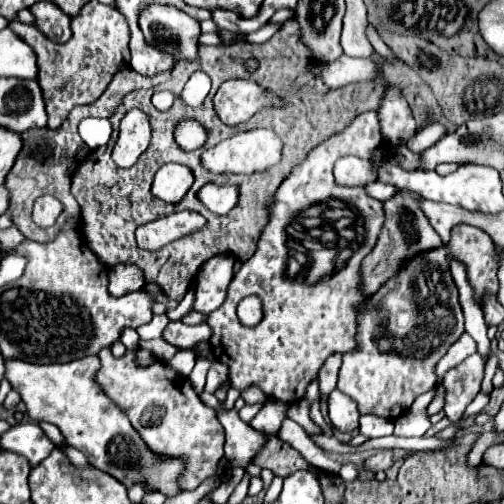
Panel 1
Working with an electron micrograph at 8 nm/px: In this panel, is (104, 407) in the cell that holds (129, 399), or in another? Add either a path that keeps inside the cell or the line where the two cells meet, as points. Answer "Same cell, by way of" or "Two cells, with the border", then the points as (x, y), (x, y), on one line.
Two cells, with the border (101, 367), (96, 374), (96, 382), (102, 386), (105, 393), (126, 413), (133, 427), (142, 437)

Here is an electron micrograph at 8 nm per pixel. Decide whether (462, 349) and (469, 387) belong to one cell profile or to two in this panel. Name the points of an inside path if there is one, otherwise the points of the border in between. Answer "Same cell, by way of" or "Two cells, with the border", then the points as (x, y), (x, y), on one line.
Two cells, with the border (442, 383), (442, 378), (448, 370), (458, 366), (468, 356), (477, 353)

